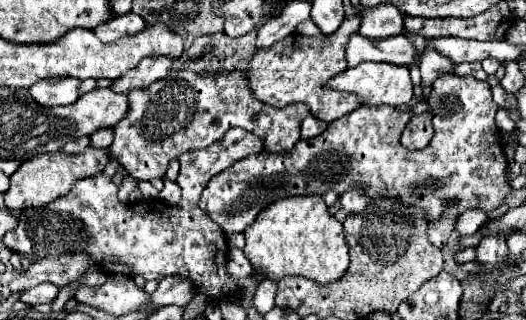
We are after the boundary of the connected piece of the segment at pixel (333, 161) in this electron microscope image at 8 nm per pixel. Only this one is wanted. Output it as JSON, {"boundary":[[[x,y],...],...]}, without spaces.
{"boundary":[[[440,76],[440,78],[434,82],[434,86],[432,86],[432,94],[430,94],[430,98],[428,98],[428,106],[430,106],[428,112],[432,114],[432,124],[434,124],[436,134],[434,134],[432,142],[430,142],[426,148],[422,148],[422,150],[410,152],[410,150],[406,150],[406,148],[400,144],[400,134],[402,134],[404,126],[408,124],[408,120],[412,118],[412,112],[400,110],[400,108],[392,108],[392,106],[360,106],[360,108],[356,108],[352,114],[346,114],[346,116],[342,116],[342,118],[330,122],[328,128],[326,128],[320,136],[310,138],[310,140],[300,140],[290,154],[284,154],[284,156],[280,156],[280,154],[254,154],[254,156],[248,156],[248,158],[244,158],[244,160],[234,162],[230,168],[226,168],[224,172],[220,172],[218,176],[214,176],[214,178],[206,184],[206,188],[202,190],[202,196],[200,196],[200,208],[202,208],[226,234],[244,232],[244,230],[254,222],[256,214],[258,214],[260,210],[264,210],[272,200],[280,200],[280,198],[294,196],[294,194],[324,194],[326,190],[334,190],[334,192],[338,192],[338,194],[344,194],[346,190],[358,188],[358,186],[360,186],[372,200],[376,200],[376,198],[398,198],[400,202],[404,202],[404,204],[408,204],[408,206],[418,206],[418,208],[426,214],[428,220],[440,218],[440,214],[444,212],[446,200],[454,200],[454,202],[458,204],[458,212],[460,212],[460,214],[466,212],[468,208],[480,208],[480,210],[484,210],[484,212],[490,212],[490,210],[498,208],[498,206],[504,202],[506,194],[510,192],[510,184],[508,184],[506,178],[504,178],[504,176],[506,176],[506,168],[508,168],[508,160],[506,160],[504,148],[502,148],[502,144],[500,144],[500,130],[498,130],[498,126],[496,126],[496,122],[494,122],[494,116],[496,116],[498,106],[496,106],[494,100],[492,100],[490,84],[488,84],[488,82],[482,82],[482,80],[476,80],[474,76]]]}

